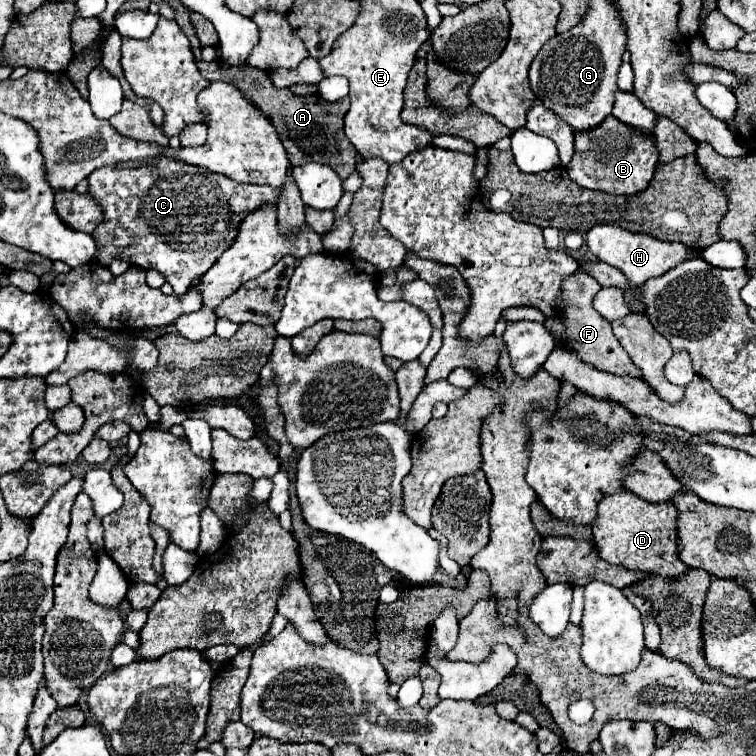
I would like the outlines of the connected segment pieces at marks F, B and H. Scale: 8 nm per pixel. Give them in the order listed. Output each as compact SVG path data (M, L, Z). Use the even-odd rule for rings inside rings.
M566 278L564 280L562 294L558 298L558 314L566 320L566 336L564 336L562 346L568 350L574 350L586 364L598 370L642 378L638 368L634 368L630 356L626 356L626 350L618 344L616 336L612 334L610 322L592 308L592 298L598 292L598 288L600 286L594 278L570 278L570 280Z
M608 116L596 128L574 132L574 156L568 164L568 176L582 188L602 190L608 194L636 194L642 192L654 178L658 164L658 148L654 138L614 116Z
M594 226L592 230L588 230L586 234L586 244L590 248L590 252L602 260L608 262L612 266L616 266L618 270L622 270L628 278L630 290L624 292L624 300L628 304L630 310L634 312L644 312L644 302L640 296L640 288L656 276L662 276L664 272L676 268L678 264L682 264L682 260L694 260L698 258L696 250L690 250L684 244L678 242L662 242L662 240L654 240L652 236L642 236L642 234L634 234L634 232L626 232L618 226Z

